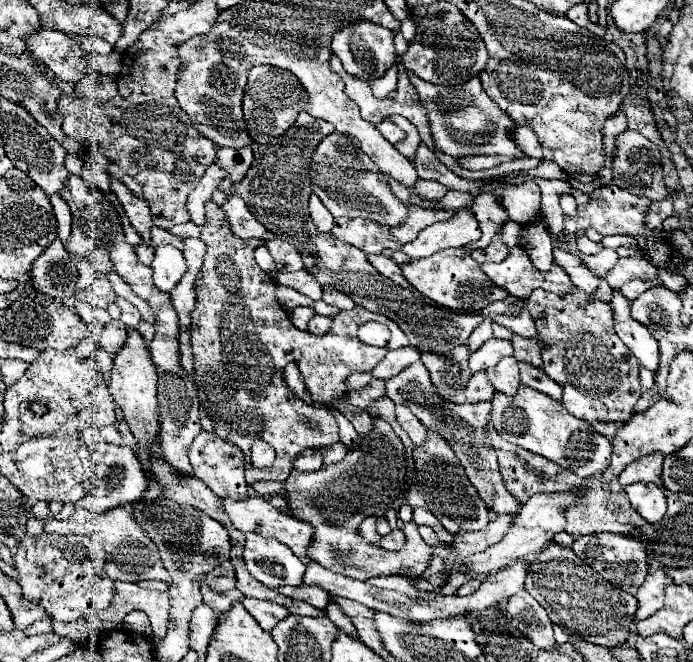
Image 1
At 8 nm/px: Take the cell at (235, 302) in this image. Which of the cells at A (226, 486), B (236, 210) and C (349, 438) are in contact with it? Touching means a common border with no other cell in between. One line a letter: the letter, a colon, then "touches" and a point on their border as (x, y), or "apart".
A: touches (239, 449)
B: touches (235, 233)
C: touches (337, 425)

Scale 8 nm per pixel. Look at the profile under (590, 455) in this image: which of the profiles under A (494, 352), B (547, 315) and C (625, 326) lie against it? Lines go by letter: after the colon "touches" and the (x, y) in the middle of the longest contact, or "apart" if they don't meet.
A: apart
B: touches (574, 415)
C: apart

